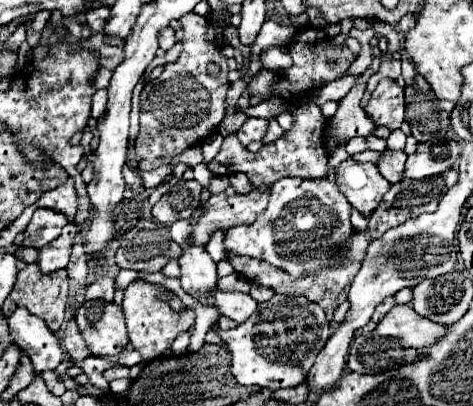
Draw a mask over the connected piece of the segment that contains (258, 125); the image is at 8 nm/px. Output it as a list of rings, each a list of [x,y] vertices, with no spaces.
[[[248,117],[246,123],[240,127],[240,131],[236,135],[242,141],[242,145],[248,145],[252,141],[260,141],[266,135],[266,131],[268,131],[268,121],[266,119]]]

